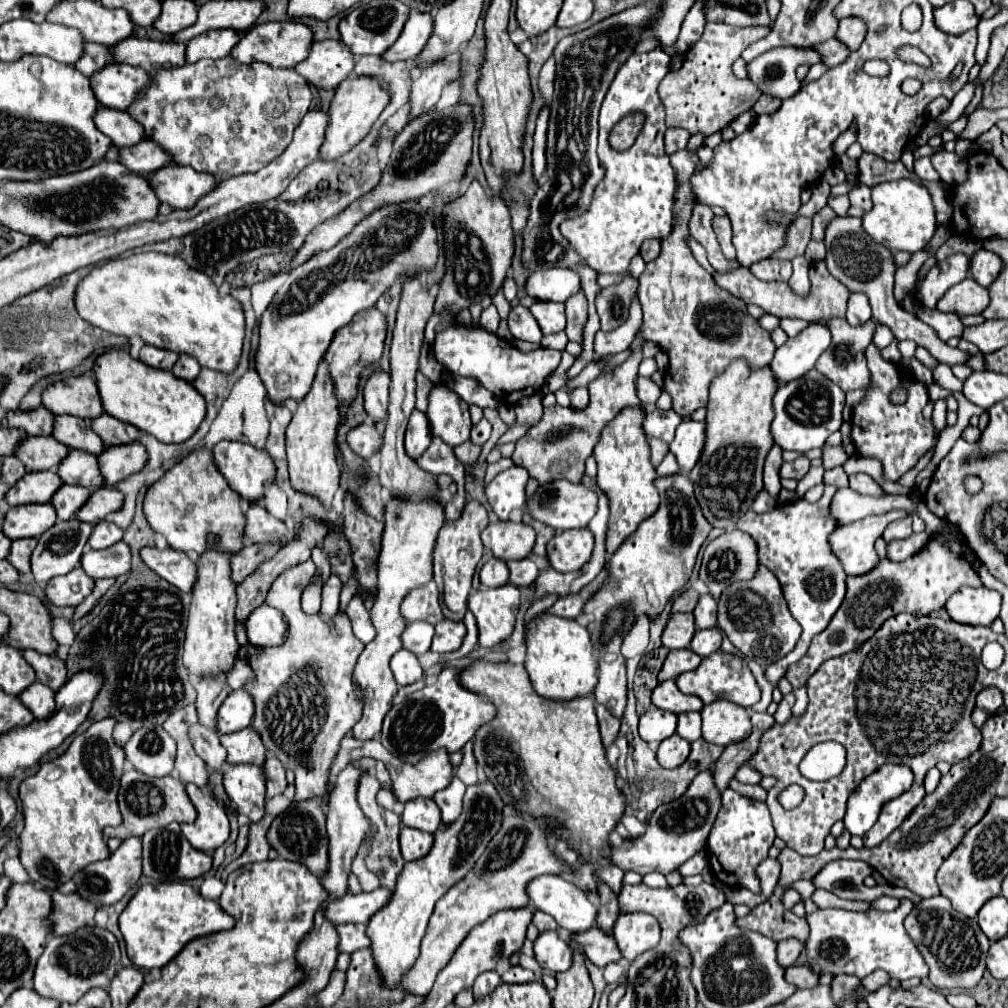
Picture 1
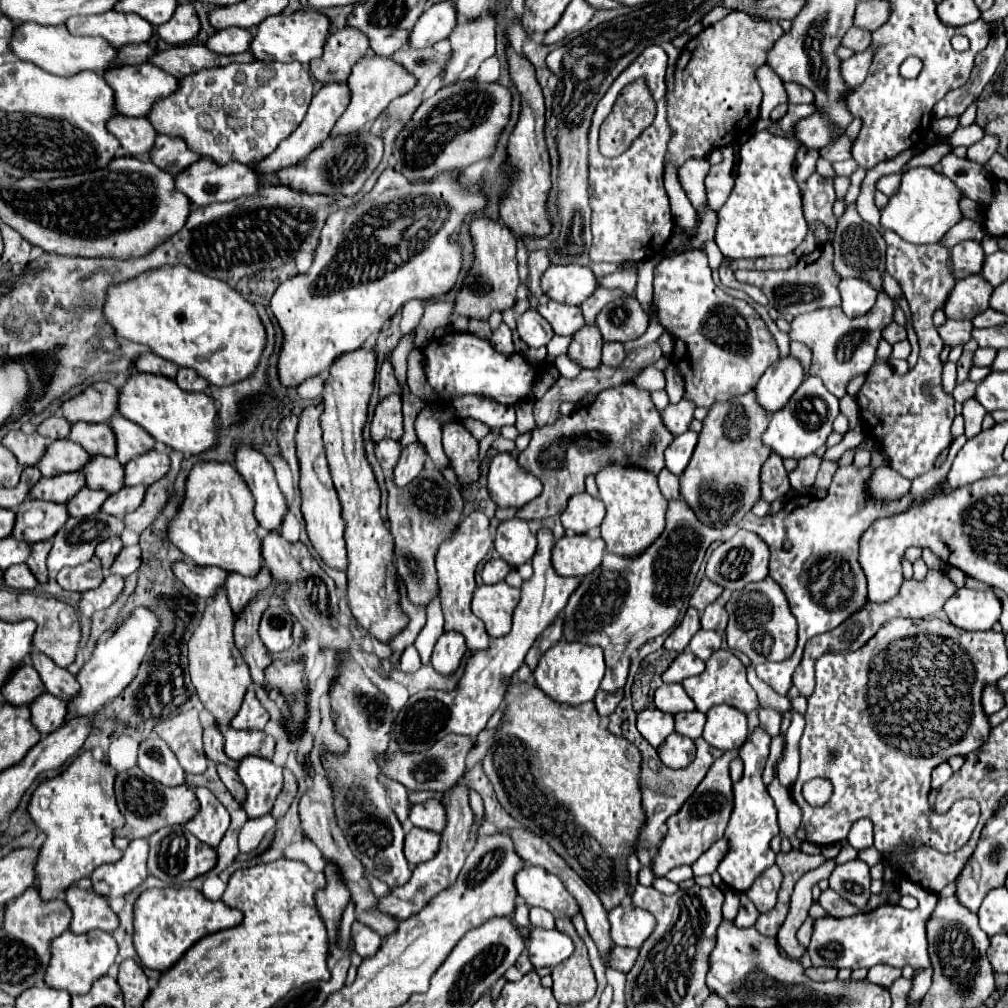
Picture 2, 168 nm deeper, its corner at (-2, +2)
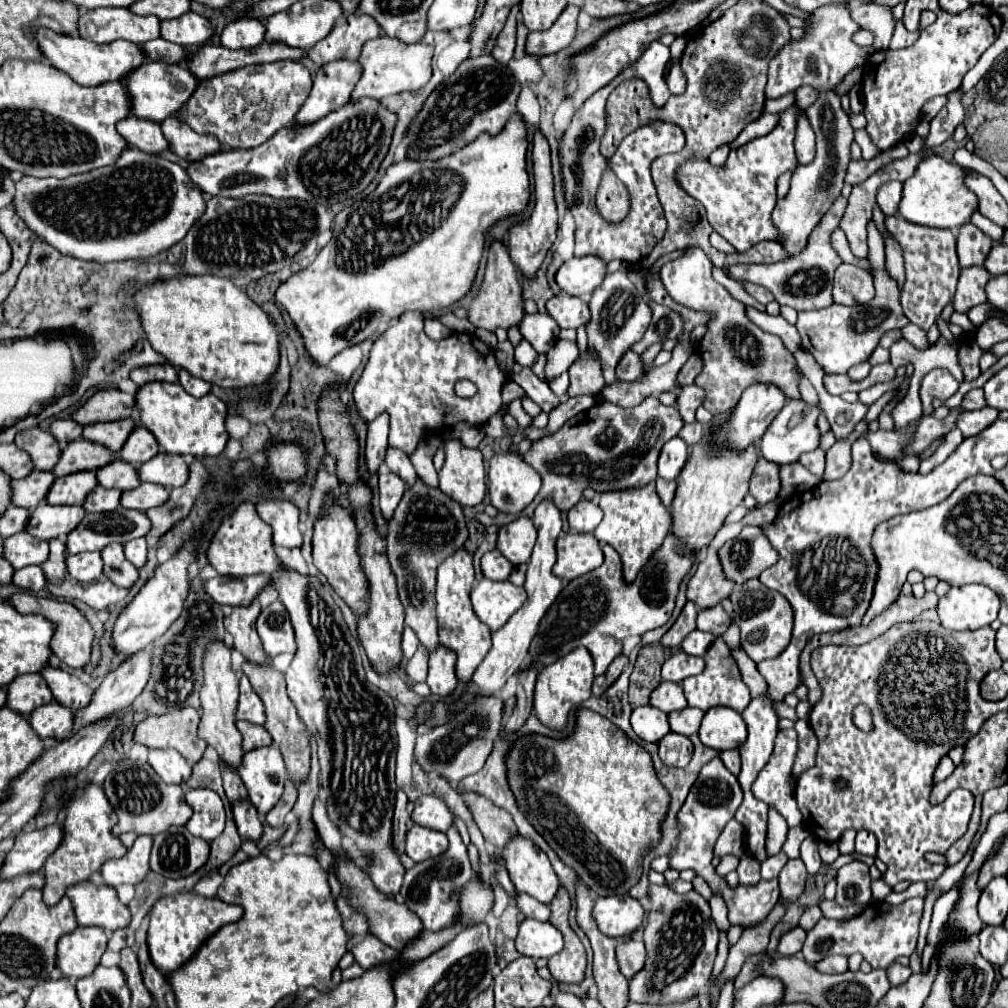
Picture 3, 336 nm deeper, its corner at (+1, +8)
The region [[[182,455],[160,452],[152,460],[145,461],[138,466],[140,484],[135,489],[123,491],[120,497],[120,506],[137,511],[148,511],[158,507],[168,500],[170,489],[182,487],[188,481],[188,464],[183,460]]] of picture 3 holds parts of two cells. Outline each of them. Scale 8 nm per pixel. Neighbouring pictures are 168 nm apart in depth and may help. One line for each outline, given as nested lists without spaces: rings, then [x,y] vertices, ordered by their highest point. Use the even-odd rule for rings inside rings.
[[[160,452],[138,466],[140,482],[156,483],[166,489],[182,487],[188,481],[188,464],[182,455]]]
[[[140,482],[135,489],[123,491],[120,506],[137,511],[148,511],[168,500],[170,489],[156,483]]]

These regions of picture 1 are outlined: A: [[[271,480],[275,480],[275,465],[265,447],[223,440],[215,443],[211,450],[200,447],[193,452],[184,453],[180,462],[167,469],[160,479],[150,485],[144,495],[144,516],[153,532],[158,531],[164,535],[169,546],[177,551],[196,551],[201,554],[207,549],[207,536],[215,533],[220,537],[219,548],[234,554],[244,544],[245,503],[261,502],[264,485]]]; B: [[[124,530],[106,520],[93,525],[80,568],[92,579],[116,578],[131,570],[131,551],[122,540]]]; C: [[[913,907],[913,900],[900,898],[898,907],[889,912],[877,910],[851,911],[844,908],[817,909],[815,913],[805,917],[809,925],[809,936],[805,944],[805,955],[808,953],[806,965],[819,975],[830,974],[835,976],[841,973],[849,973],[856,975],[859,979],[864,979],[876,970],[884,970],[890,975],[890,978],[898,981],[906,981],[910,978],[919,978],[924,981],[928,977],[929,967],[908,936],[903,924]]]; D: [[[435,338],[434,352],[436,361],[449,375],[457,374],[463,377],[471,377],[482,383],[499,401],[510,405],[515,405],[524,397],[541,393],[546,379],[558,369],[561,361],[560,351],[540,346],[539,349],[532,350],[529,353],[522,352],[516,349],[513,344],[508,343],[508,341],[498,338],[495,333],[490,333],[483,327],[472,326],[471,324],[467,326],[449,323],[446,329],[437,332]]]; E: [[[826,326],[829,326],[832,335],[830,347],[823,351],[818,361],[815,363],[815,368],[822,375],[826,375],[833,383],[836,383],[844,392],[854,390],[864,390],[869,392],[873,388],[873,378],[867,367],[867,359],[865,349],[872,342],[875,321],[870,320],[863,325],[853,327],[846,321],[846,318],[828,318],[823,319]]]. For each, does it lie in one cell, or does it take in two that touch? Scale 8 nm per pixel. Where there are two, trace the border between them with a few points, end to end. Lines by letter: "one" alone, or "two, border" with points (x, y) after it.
A: two, border (211, 450), (211, 456), (216, 468), (244, 503)
B: two, border (121, 540), (114, 542), (106, 548), (88, 548)
C: one
D: one
E: one

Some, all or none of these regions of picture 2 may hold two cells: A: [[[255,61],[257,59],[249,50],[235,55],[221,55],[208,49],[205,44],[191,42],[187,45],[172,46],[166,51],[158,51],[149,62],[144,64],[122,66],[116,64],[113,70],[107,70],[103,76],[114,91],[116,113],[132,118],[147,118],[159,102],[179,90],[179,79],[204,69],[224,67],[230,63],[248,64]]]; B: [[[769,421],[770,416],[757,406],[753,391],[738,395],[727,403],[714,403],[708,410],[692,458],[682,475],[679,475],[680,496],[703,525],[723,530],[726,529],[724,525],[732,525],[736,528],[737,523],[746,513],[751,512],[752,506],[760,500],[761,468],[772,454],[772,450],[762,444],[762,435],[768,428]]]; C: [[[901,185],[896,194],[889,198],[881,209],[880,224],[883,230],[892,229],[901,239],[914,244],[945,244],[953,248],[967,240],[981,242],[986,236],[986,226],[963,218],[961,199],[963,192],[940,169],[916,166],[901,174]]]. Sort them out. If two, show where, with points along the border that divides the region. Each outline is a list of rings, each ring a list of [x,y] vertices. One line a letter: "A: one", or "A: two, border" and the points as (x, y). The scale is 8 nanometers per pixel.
A: two, border (149, 62), (156, 64), (178, 80)
B: one
C: two, border (963, 218), (950, 229), (939, 242)

